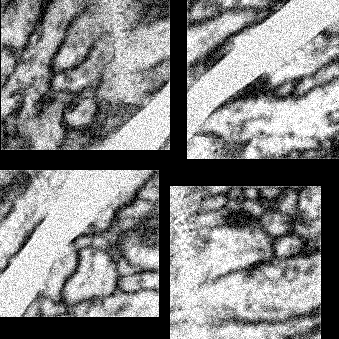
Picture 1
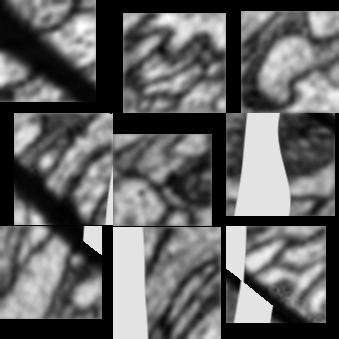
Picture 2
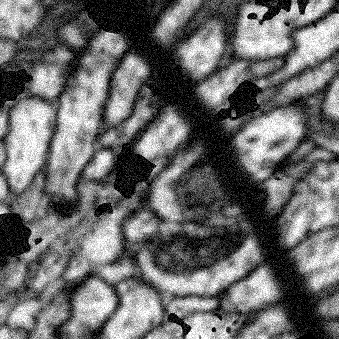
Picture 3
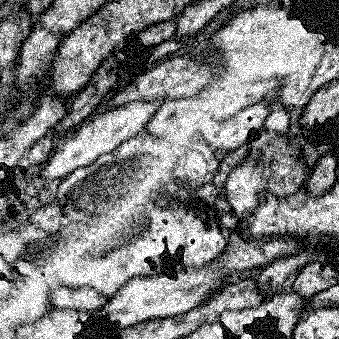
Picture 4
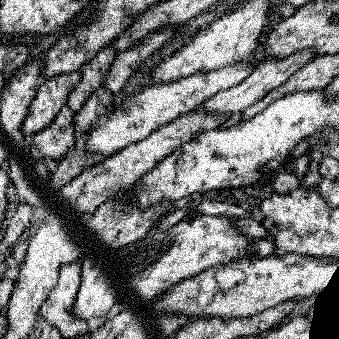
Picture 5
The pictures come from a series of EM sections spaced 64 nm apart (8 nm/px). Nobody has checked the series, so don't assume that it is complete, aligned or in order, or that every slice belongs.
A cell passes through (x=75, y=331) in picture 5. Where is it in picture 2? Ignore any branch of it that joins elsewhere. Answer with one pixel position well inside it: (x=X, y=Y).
(x=134, y=202)

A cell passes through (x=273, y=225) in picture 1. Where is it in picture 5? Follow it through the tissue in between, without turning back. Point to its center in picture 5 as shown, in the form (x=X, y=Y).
(x=253, y=229)

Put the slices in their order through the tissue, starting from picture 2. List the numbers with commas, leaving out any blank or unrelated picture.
2, 4, 3, 1, 5

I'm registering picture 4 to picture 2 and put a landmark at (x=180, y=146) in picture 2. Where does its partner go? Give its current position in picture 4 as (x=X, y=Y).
(x=26, y=217)

